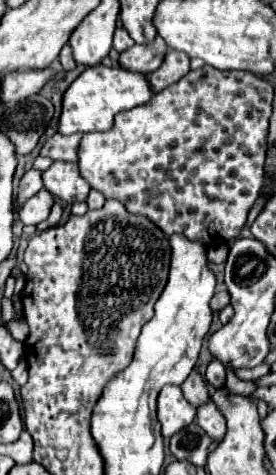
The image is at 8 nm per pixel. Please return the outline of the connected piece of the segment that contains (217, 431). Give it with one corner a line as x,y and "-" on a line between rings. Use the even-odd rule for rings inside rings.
208,400
206,404
202,404
198,408
198,416
196,416
200,428
204,428
208,432
208,436
212,436
212,440
222,440
224,438
224,432
226,432
226,418
224,414
218,410
218,406

